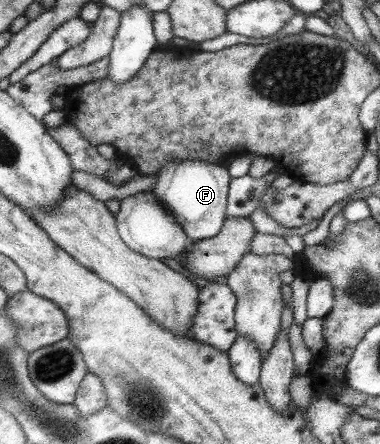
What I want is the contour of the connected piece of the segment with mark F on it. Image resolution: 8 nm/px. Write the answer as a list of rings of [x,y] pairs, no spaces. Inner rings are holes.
[[[187,159],[186,162],[167,161],[152,177],[155,182],[147,192],[160,200],[160,207],[164,207],[164,211],[168,211],[168,215],[172,215],[172,219],[182,227],[188,241],[211,239],[218,234],[226,219],[227,193],[231,180],[224,165],[200,162],[197,159]]]

